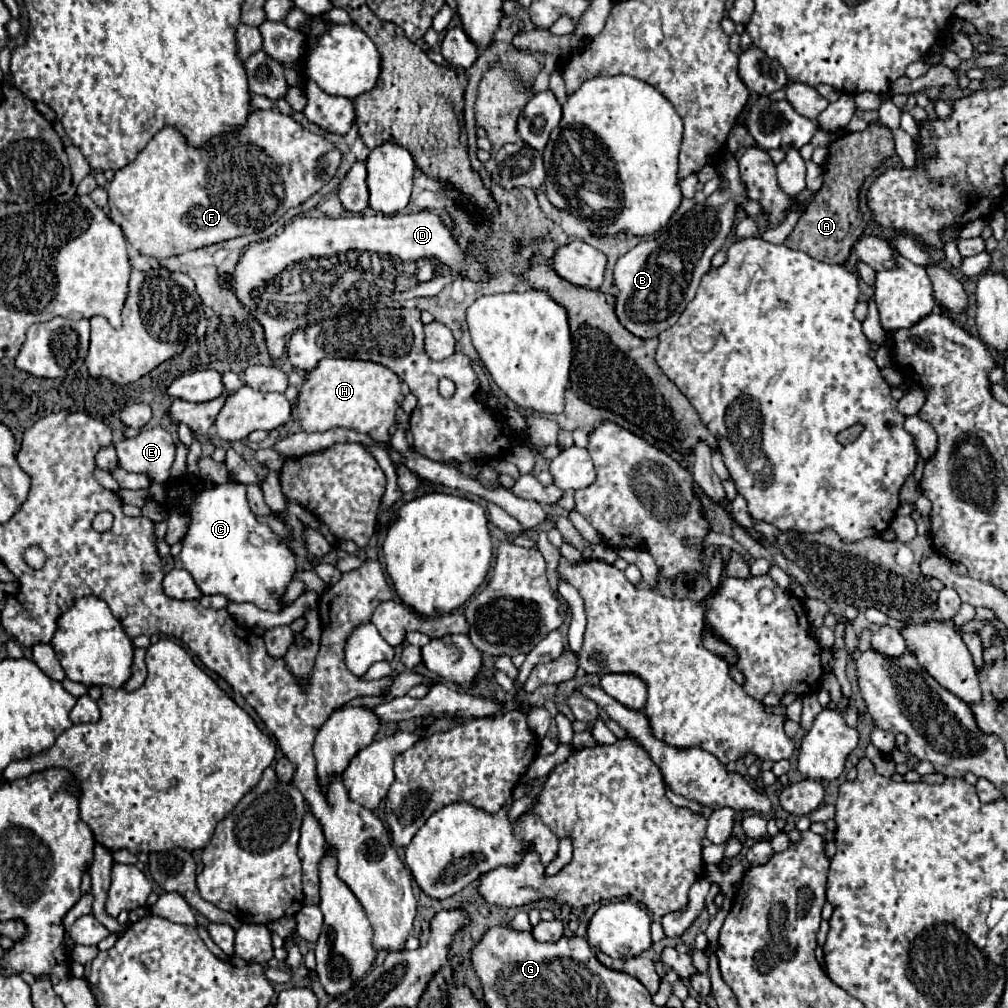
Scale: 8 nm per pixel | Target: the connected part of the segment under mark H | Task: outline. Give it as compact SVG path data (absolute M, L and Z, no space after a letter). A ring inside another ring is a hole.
M321 359L321 363L307 373L305 383L299 389L297 413L303 431L309 433L347 427L369 433L377 441L389 441L389 427L395 423L395 411L401 403L401 381L389 367L361 359Z

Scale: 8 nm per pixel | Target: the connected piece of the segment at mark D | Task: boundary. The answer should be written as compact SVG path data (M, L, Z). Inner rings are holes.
M419 211L419 213L395 213L395 215L353 215L353 217L295 217L281 235L271 237L269 241L263 243L253 243L247 247L245 255L235 267L233 279L235 279L235 291L239 301L251 311L251 315L265 327L265 339L269 347L269 357L277 361L285 353L285 337L293 333L299 327L307 327L311 323L311 317L295 317L295 319L283 319L283 317L271 317L267 311L261 307L261 291L265 289L265 283L273 283L285 271L285 267L299 263L301 259L319 259L319 257L331 257L341 251L359 251L367 249L379 255L393 255L401 261L415 261L415 259L435 259L437 265L445 267L445 273L433 275L431 281L415 285L405 291L405 299L413 297L433 297L437 295L447 283L451 283L457 275L467 275L473 281L487 281L487 271L475 263L465 251L459 249L459 243L449 235L447 227L443 221L429 213L429 211Z

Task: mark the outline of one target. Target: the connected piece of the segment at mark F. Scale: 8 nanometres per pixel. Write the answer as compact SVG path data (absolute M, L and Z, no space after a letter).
M277 109L253 111L245 127L213 137L199 149L189 147L177 129L163 127L135 157L135 161L115 173L107 187L109 215L121 225L129 245L135 251L165 259L233 237L249 235L253 231L263 231L279 221L291 207L301 205L325 183L329 183L337 173L339 161L341 153L331 141L311 133Z

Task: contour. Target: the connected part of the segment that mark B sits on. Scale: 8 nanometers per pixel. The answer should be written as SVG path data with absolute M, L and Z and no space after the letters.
M726 156L716 169L728 180L727 191L715 191L705 203L697 203L687 215L683 215L671 229L655 239L639 243L615 265L613 277L615 287L619 289L615 313L619 323L635 337L657 337L661 331L677 323L679 311L683 311L695 297L701 277L709 271L713 255L721 249L727 233L731 231L737 205L747 199L734 156Z

